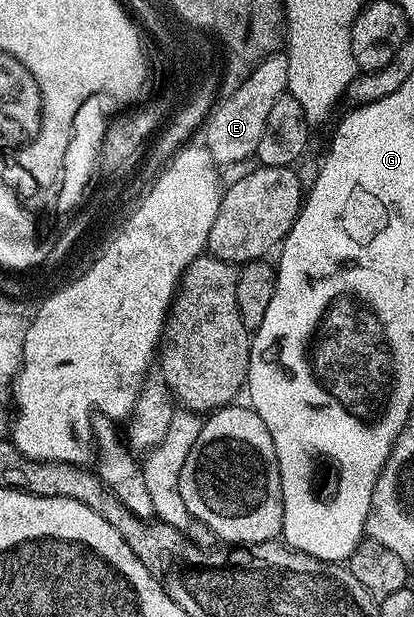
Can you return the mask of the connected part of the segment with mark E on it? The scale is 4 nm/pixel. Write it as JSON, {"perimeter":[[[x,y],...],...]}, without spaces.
{"perimeter":[[[286,56],[266,57],[241,83],[237,91],[222,98],[214,106],[205,122],[205,147],[211,152],[216,165],[226,167],[235,165],[246,157],[255,157],[257,143],[261,143],[261,131],[265,131],[265,119],[269,119],[269,110],[273,108],[273,103],[277,103],[280,95],[287,92],[288,79],[289,63]]]}

